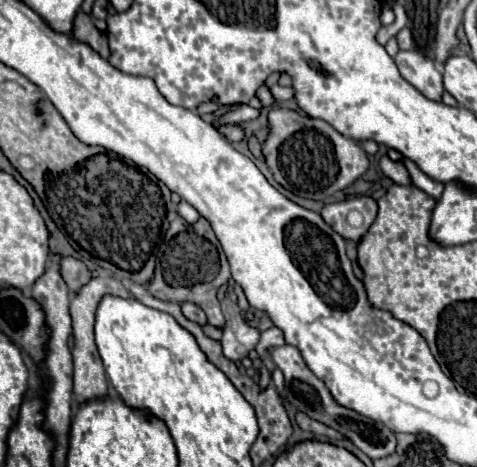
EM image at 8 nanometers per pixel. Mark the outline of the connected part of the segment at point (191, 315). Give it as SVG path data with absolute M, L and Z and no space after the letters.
M184 302L184 304L182 304L182 312L184 312L184 316L186 316L188 320L192 320L192 322L196 322L196 324L200 324L200 326L206 324L206 314L204 314L204 310L202 310L200 306L196 306L196 304L192 304L192 302Z

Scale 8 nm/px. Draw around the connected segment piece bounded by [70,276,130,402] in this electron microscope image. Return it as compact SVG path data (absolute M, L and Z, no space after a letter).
M96 276L70 298L70 316L72 316L72 334L74 334L72 360L74 360L74 396L76 396L76 402L86 402L86 400L100 398L100 396L108 394L108 380L104 374L100 354L98 354L96 344L94 344L94 312L96 312L96 306L104 294L114 294L120 298L130 296L126 286L118 278Z

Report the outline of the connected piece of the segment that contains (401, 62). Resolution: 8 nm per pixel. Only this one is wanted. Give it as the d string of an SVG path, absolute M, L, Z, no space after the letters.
M400 50L394 56L394 62L402 74L404 80L408 80L416 90L420 90L428 100L440 102L442 100L442 74L434 66L430 58L426 58L422 52L404 52Z

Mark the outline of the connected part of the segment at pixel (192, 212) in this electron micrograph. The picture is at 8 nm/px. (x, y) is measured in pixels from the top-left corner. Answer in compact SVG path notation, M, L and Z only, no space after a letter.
M180 202L178 204L178 214L184 218L184 220L188 220L188 224L194 224L198 218L200 218L200 214L196 212L196 208L192 208L188 202Z

